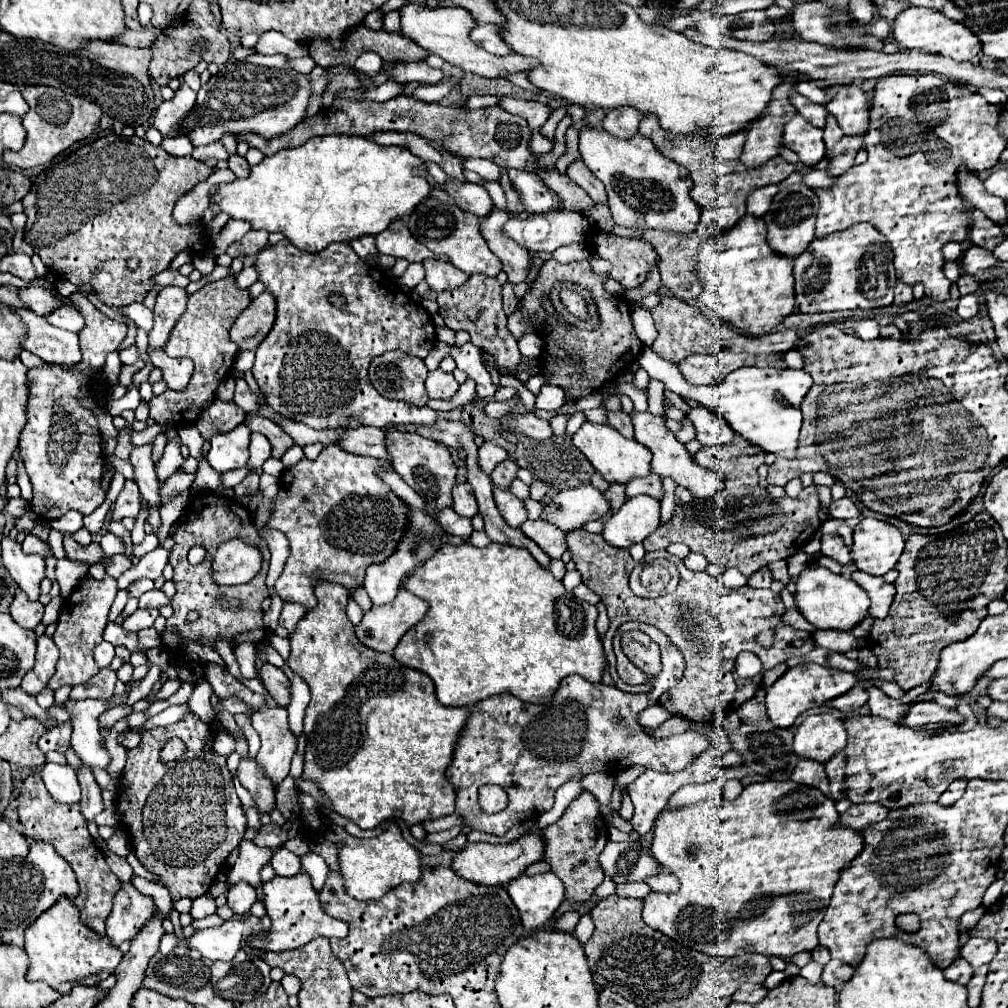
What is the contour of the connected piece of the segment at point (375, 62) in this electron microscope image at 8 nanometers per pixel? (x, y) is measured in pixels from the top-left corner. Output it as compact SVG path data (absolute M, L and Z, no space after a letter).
M366 51L366 53L362 53L362 55L356 59L354 69L360 71L360 73L364 73L364 75L370 75L370 77L372 77L374 73L378 73L378 71L382 69L382 65L384 65L384 61L382 61L382 57L378 57L378 53Z

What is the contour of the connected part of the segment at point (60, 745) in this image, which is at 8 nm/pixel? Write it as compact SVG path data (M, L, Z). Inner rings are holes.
M66 721L62 723L60 727L54 727L54 729L48 729L40 741L38 741L38 747L42 753L48 753L48 751L60 751L64 753L68 747L70 747L70 733L72 733L72 725Z

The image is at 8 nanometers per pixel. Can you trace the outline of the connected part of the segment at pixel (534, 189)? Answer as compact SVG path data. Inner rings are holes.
M502 169L508 173L514 189L520 193L524 209L528 213L546 213L558 209L558 195L544 185L536 171L520 171L520 169Z

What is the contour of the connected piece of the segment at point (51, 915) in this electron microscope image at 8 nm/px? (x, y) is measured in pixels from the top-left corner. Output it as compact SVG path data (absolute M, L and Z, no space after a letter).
M60 897L50 909L46 909L44 915L40 915L32 925L28 925L24 935L26 935L24 949L30 959L26 979L46 981L50 987L58 989L60 993L70 991L70 987L76 981L88 975L96 975L100 971L102 971L102 979L106 979L108 975L114 974L122 959L122 951L110 945L110 939L106 935L100 937L80 923L78 907L66 897Z

